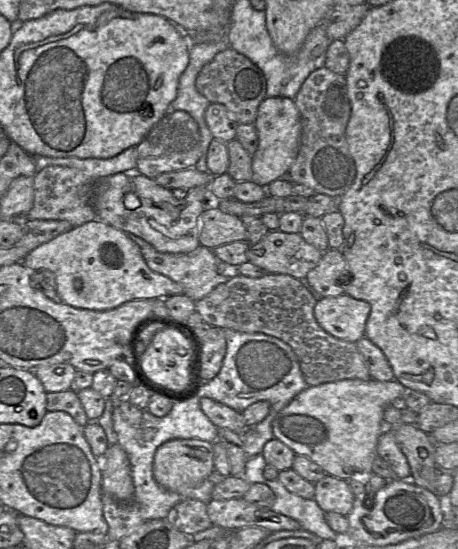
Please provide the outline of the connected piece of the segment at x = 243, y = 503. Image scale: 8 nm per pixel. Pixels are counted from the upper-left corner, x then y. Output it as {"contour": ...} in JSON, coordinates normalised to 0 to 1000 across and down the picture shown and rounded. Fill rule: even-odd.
{"contour":[[[531,907],[461,909],[450,920],[463,954],[498,965],[520,965],[531,960],[568,960],[587,967],[657,964],[646,945],[585,923],[559,922]]]}

